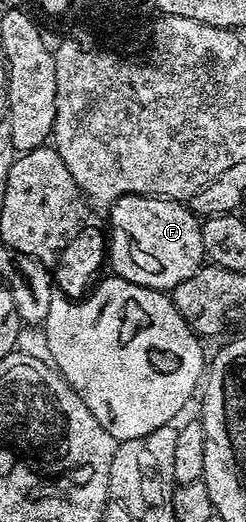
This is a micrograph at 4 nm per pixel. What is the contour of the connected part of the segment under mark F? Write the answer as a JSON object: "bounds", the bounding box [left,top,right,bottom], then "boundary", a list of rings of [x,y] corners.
{"bounds":[108,196,203,293],"boundary":[[[125,196],[109,205],[108,212],[110,212],[110,220],[108,216],[108,264],[114,267],[111,268],[113,275],[124,278],[136,286],[155,288],[158,292],[169,293],[176,286],[180,286],[180,282],[184,282],[184,278],[192,278],[192,274],[196,274],[196,270],[203,267],[202,226],[199,217],[195,216],[185,203],[176,200],[161,200],[159,196]]]}

